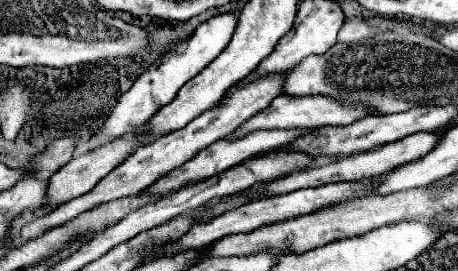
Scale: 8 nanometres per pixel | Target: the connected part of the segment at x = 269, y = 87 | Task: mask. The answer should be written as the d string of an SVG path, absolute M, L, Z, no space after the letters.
M272 76L272 80L258 80L258 84L248 84L248 86L236 84L220 100L220 104L210 108L210 112L204 112L202 116L198 116L198 120L192 120L190 124L186 124L186 128L180 128L178 132L170 132L166 136L160 136L152 144L146 144L146 146L138 148L138 152L134 152L118 168L114 168L114 172L110 172L106 178L102 178L90 192L86 192L86 196L78 196L74 200L68 200L60 208L24 224L22 226L22 238L30 240L30 238L40 236L42 232L46 232L46 230L50 230L58 224L66 224L66 222L74 220L78 214L86 212L86 208L94 208L94 204L104 204L104 202L110 202L110 200L118 200L122 196L130 196L134 192L142 192L146 188L150 188L150 184L154 184L154 180L158 180L166 172L182 166L186 160L196 156L196 152L200 152L202 148L206 148L206 146L218 142L220 138L228 136L230 132L234 132L234 128L238 128L238 124L246 122L254 112L260 112L262 108L266 108L266 104L270 104L270 100L280 96L278 86L282 86L282 78L276 78L276 76Z

